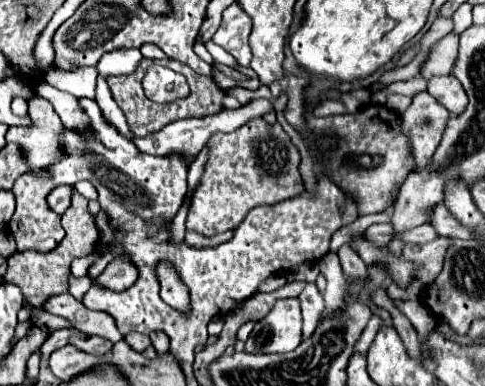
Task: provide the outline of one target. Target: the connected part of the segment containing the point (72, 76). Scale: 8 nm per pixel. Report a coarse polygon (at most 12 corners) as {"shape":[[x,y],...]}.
{"shape":[[96,67],[48,69],[48,83],[74,97],[94,99]]}

